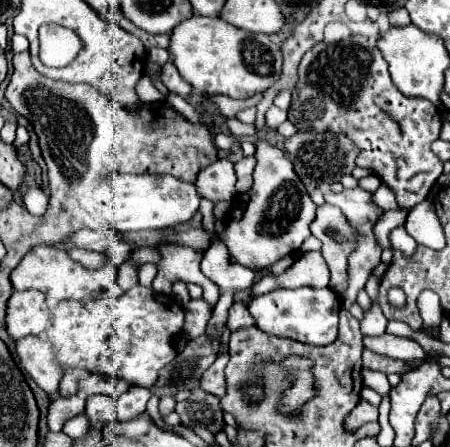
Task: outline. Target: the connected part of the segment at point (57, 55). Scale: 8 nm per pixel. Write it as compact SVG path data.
M56 24L42 26L42 64L52 68L68 66L82 50L78 34Z

